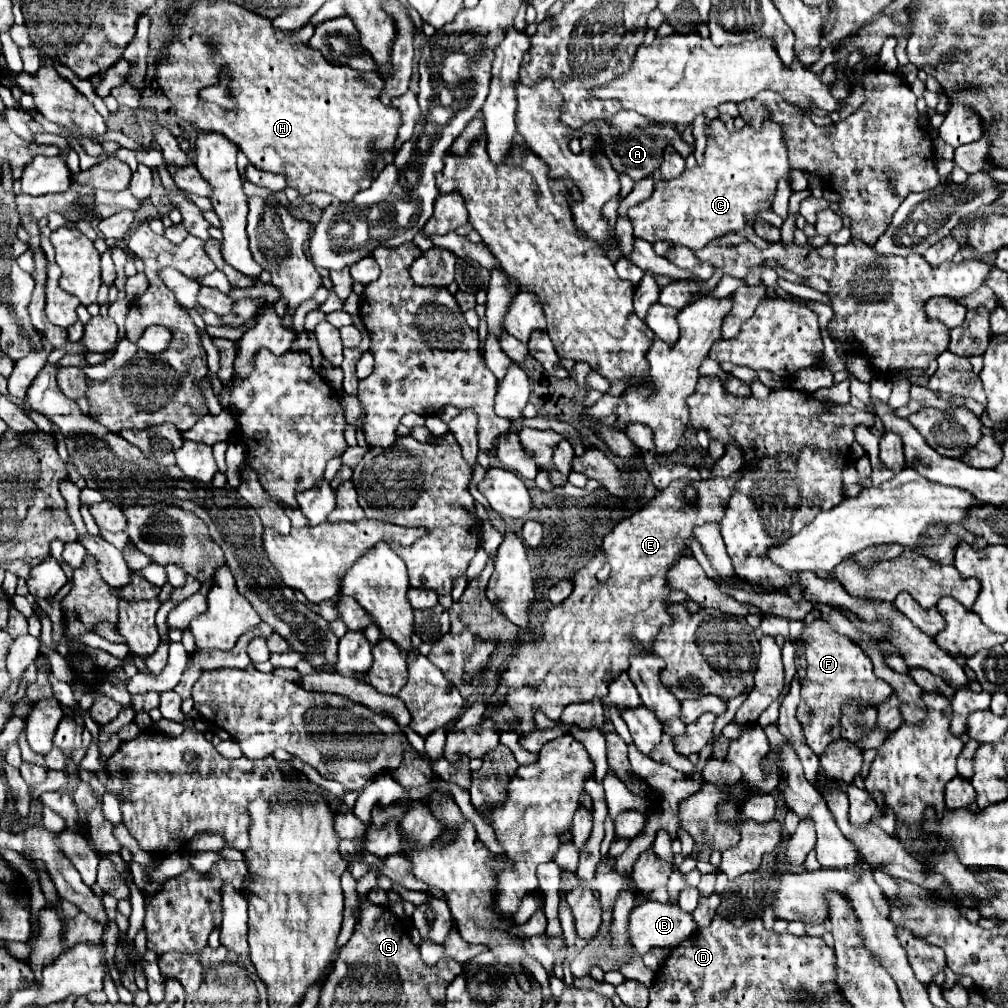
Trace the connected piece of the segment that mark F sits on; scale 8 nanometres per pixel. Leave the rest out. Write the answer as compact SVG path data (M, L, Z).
M813 620L811 624L805 624L799 640L803 642L805 650L807 674L805 680L799 680L801 702L797 708L797 720L803 728L805 744L817 756L821 756L827 744L841 738L841 706L847 700L861 700L863 704L881 704L891 696L891 686L873 674L873 664L869 656L857 644L853 644L847 636L841 636L831 630L831 626L823 620Z

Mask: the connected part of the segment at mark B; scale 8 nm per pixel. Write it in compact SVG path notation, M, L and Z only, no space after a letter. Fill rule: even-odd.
M645 900L639 906L635 906L629 914L629 946L633 948L633 954L647 954L651 948L675 948L689 940L693 936L693 916L683 912L677 904L659 904L653 900Z

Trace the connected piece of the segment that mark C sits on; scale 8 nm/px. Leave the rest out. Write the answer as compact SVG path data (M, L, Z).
M711 120L705 136L707 146L701 166L671 180L657 180L653 194L627 210L635 238L651 244L665 238L675 246L701 250L715 236L741 232L745 218L755 220L757 210L771 208L777 182L791 174L787 150L781 142L783 128L767 120L759 132L751 126L729 132L721 120Z

